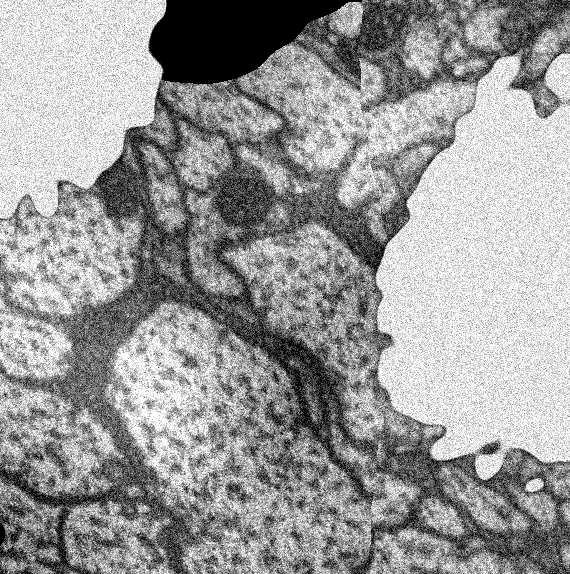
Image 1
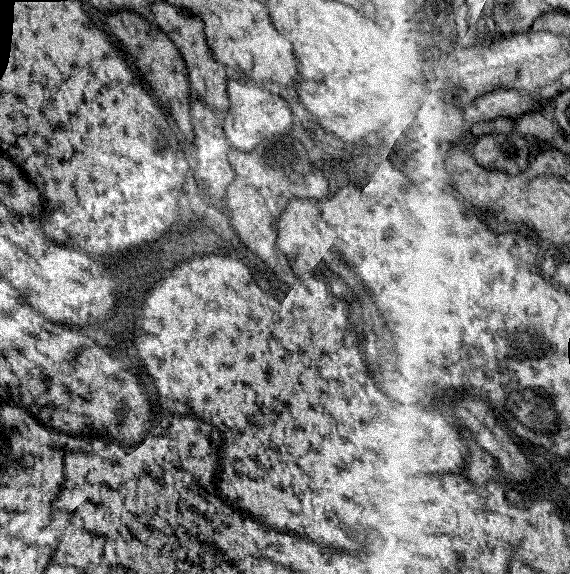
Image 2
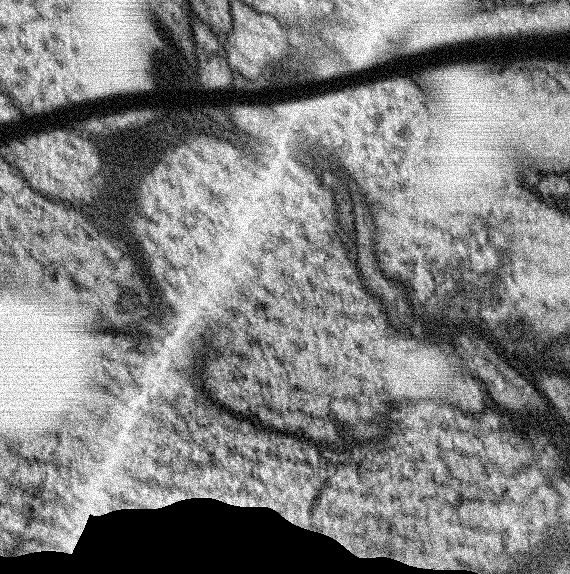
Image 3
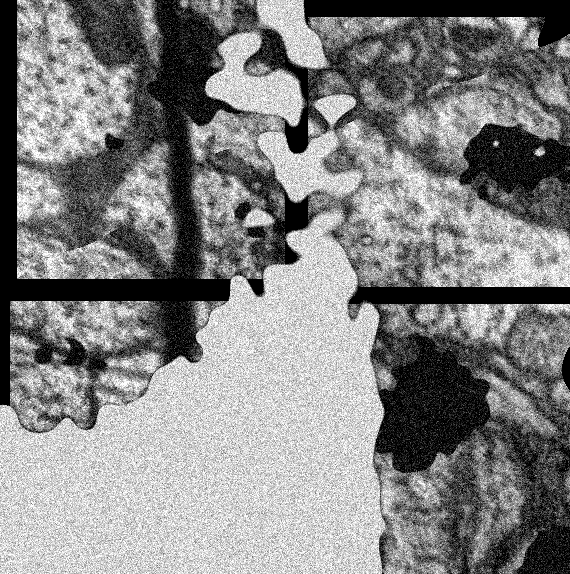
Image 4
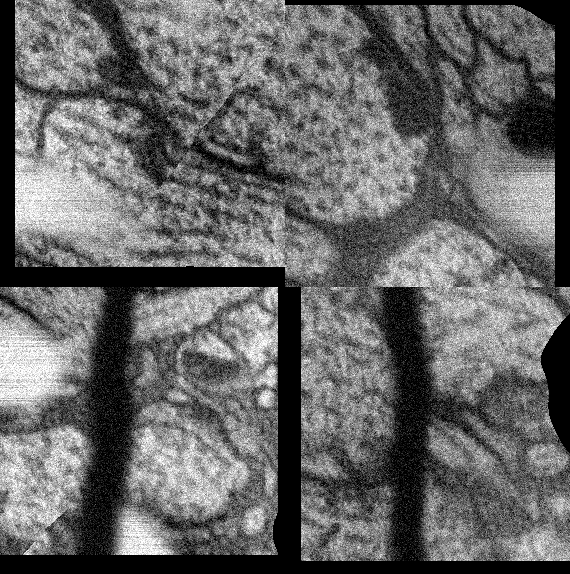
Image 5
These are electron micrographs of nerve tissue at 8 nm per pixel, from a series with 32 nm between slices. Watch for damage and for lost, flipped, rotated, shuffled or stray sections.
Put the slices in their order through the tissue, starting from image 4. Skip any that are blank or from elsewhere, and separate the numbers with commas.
4, 5, 1, 3, 2

